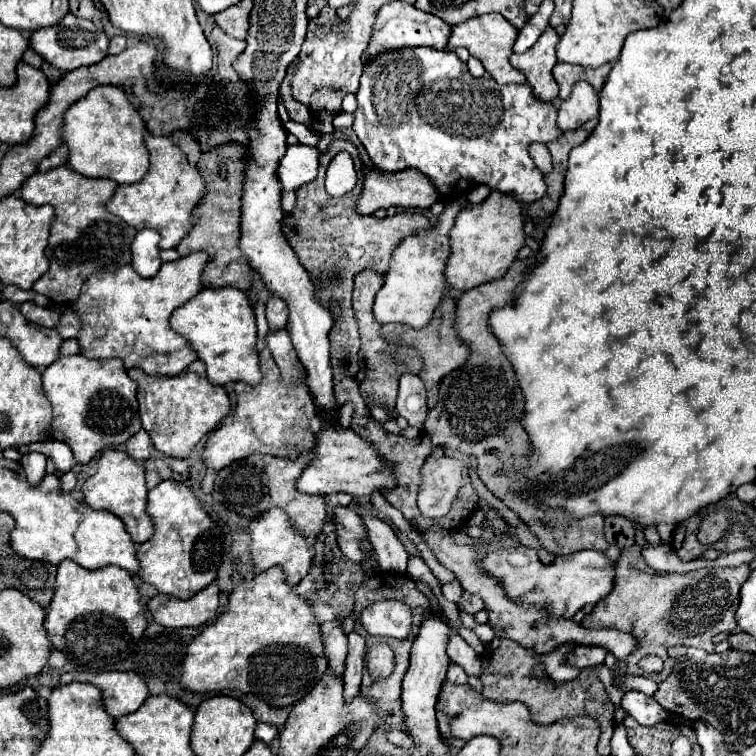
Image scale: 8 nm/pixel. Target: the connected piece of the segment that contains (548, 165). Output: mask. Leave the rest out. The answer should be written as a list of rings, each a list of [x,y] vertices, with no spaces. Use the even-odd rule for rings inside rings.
[[[538,143],[530,145],[530,155],[534,155],[532,159],[538,163],[536,167],[538,167],[542,173],[548,173],[548,171],[552,169],[552,155],[550,155],[550,151],[548,151],[546,145],[538,145]]]

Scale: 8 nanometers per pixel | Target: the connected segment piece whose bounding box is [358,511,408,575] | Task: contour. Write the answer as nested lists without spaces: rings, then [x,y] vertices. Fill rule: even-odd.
[[[358,511],[358,515],[364,519],[364,525],[368,529],[368,537],[370,537],[370,543],[372,543],[374,553],[378,557],[380,569],[386,573],[406,575],[408,553],[406,553],[404,545],[398,541],[392,527],[388,523],[376,519],[368,511]]]

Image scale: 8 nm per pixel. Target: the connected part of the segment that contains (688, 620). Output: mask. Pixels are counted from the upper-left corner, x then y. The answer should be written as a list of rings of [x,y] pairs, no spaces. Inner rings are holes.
[[[634,543],[626,547],[616,563],[616,581],[612,593],[594,605],[594,609],[584,617],[582,625],[592,629],[620,629],[634,633],[640,641],[640,647],[626,659],[618,661],[616,669],[622,673],[638,671],[638,661],[646,655],[666,655],[672,645],[698,647],[708,653],[714,651],[712,637],[718,633],[730,633],[736,629],[736,607],[738,607],[738,591],[742,583],[750,575],[750,565],[740,567],[710,567],[704,569],[702,575],[706,579],[692,579],[692,573],[656,573],[648,575],[646,571],[634,569],[630,563],[630,551],[640,551]]]

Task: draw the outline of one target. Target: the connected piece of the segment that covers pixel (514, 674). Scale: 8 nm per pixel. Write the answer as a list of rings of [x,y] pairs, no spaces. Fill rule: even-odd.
[[[496,637],[492,643],[486,645],[484,653],[480,655],[482,661],[482,695],[490,701],[498,703],[512,703],[522,701],[532,711],[532,719],[536,723],[554,723],[564,717],[576,717],[576,715],[590,715],[598,719],[600,723],[600,741],[598,741],[598,753],[610,755],[610,737],[614,731],[614,703],[608,701],[608,693],[598,679],[596,667],[582,669],[582,673],[572,681],[550,681],[550,679],[538,679],[534,677],[536,665],[540,665],[540,655],[532,649],[520,647],[520,643],[512,643],[512,639]]]

